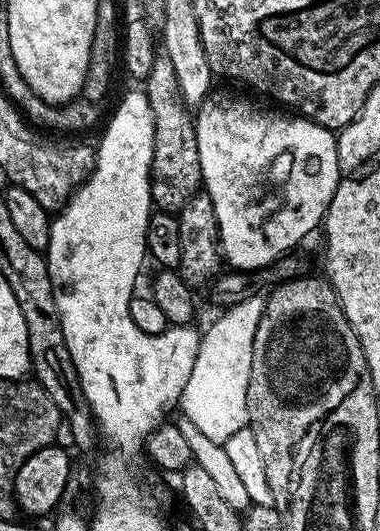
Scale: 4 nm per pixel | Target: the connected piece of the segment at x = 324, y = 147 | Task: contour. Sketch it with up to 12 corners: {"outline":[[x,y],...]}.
{"outline":[[210,94],[220,255],[253,273],[322,227],[337,138]]}

